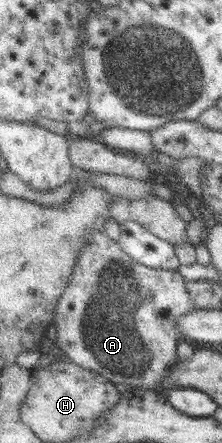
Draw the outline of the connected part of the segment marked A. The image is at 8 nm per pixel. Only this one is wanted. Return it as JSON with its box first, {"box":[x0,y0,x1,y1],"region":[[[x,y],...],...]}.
{"box":[54,232,197,390],"region":[[[105,232],[91,234],[56,309],[54,324],[58,353],[82,368],[100,373],[112,382],[134,388],[161,390],[161,384],[171,368],[181,362],[178,348],[183,339],[176,323],[197,309],[188,294],[186,282],[180,272],[140,264],[122,248],[119,241],[112,240]]]}

